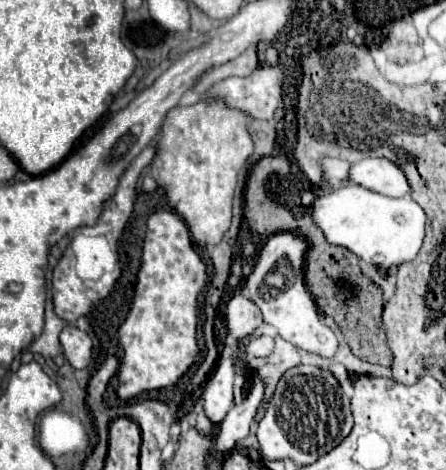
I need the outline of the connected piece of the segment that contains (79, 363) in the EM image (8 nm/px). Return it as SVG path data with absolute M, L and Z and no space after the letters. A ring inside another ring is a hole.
M67 325L61 331L61 345L73 369L87 369L93 355L93 345L87 333L79 331L75 325Z

